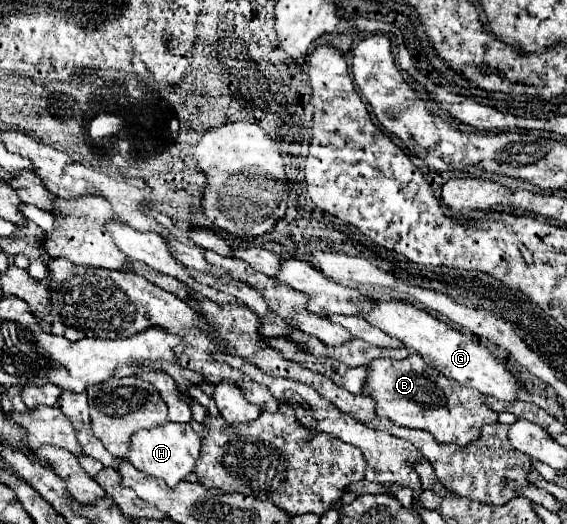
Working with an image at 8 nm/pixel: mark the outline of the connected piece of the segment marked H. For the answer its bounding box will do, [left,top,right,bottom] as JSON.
[127,423,201,487]

